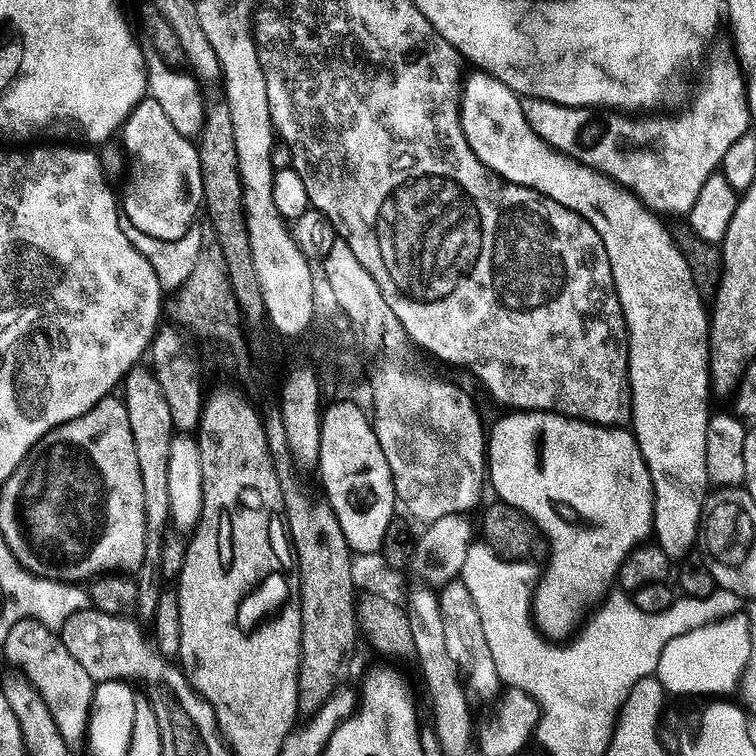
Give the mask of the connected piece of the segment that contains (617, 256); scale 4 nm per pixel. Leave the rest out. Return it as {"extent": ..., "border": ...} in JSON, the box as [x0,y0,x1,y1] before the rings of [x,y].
{"extent":[460,70,711,562],"border":[[[476,70],[465,79],[460,93],[460,121],[470,150],[491,172],[512,185],[532,189],[566,206],[598,232],[612,266],[612,274],[628,330],[629,378],[632,396],[632,433],[650,470],[655,492],[655,543],[672,562],[695,549],[699,541],[710,492],[706,468],[711,387],[711,317],[706,300],[693,281],[687,255],[674,242],[656,214],[616,181],[553,150],[530,130],[521,97],[498,78]]]}

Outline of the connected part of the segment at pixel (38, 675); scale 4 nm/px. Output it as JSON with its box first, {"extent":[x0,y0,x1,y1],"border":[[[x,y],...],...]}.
{"extent":[2,620,98,746],"border":[[[23,620],[10,630],[2,652],[8,655],[9,665],[15,666],[23,672],[42,694],[50,714],[65,743],[76,746],[76,743],[85,739],[88,731],[88,718],[92,715],[92,703],[98,694],[96,681],[82,670],[82,666],[66,650],[63,639],[53,629],[42,626],[36,620]]]}

